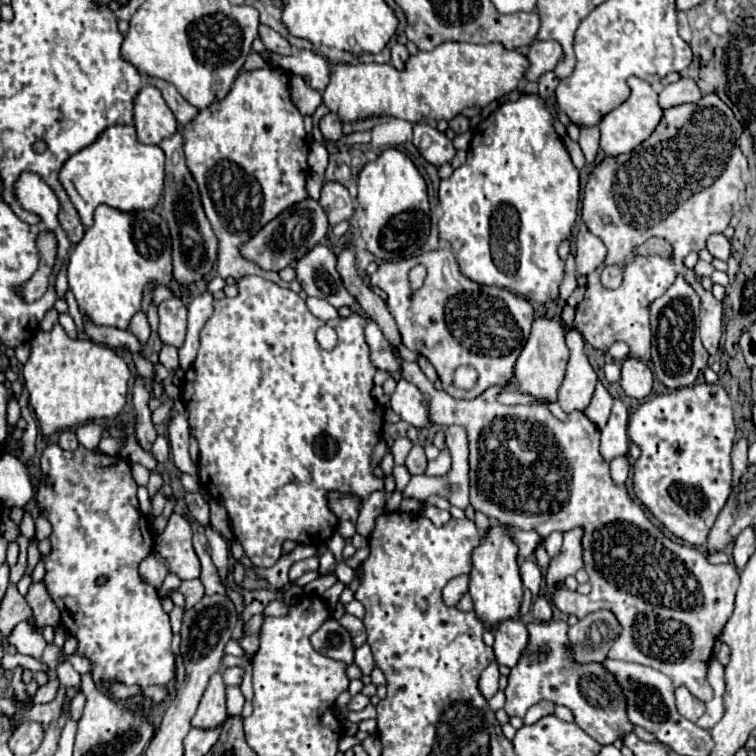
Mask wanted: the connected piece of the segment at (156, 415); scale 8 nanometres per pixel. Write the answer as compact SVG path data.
M166 400L164 403L158 407L157 410L152 412L152 421L155 425L161 424L167 420L168 415L171 411L173 403L171 400Z

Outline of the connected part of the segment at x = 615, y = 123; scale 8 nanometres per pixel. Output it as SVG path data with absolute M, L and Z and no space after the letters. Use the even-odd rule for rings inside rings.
M632 76L628 80L628 86L632 90L630 98L626 102L622 102L618 108L614 108L612 112L608 112L598 124L598 128L600 128L600 148L608 156L618 156L618 154L626 154L626 152L634 150L638 144L642 144L656 130L656 126L662 118L662 108L658 106L658 94L648 82Z

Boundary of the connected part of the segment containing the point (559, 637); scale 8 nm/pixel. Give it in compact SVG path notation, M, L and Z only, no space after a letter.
M550 620L550 622L532 622L528 624L528 632L530 632L530 642L528 648L524 650L520 662L516 668L512 668L510 676L508 676L508 686L504 690L506 694L506 714L508 716L524 716L526 710L530 706L534 706L540 700L550 700L554 704L562 704L568 706L576 718L576 724L586 730L596 742L600 744L612 744L614 740L618 740L618 734L628 734L632 732L632 724L626 718L626 702L624 702L624 694L620 690L620 686L614 682L612 674L608 674L602 664L588 664L588 666L580 666L574 662L570 650L566 648L568 644L568 624L560 622L560 620Z

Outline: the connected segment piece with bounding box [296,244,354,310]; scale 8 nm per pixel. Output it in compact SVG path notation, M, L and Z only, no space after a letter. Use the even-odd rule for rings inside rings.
M318 244L296 264L298 282L308 296L330 302L336 310L342 306L352 308L354 296L344 288L342 278L336 270L336 256L324 244Z

